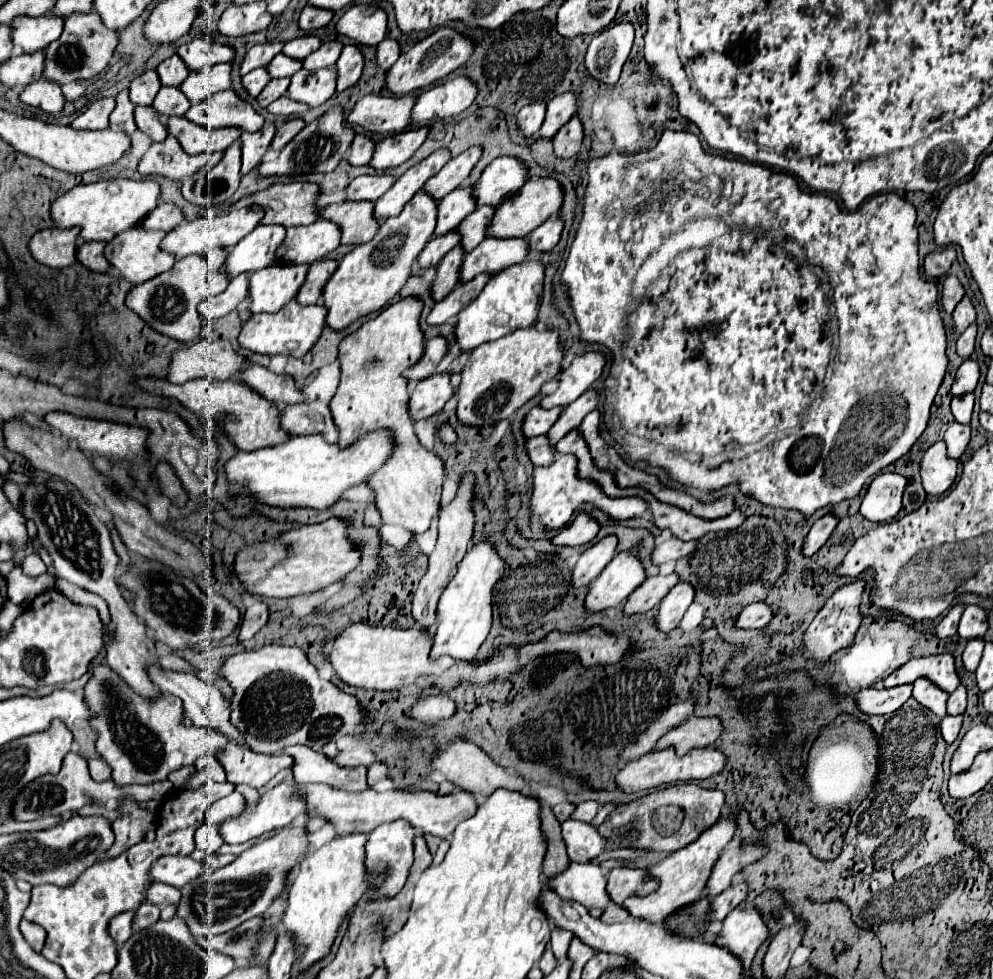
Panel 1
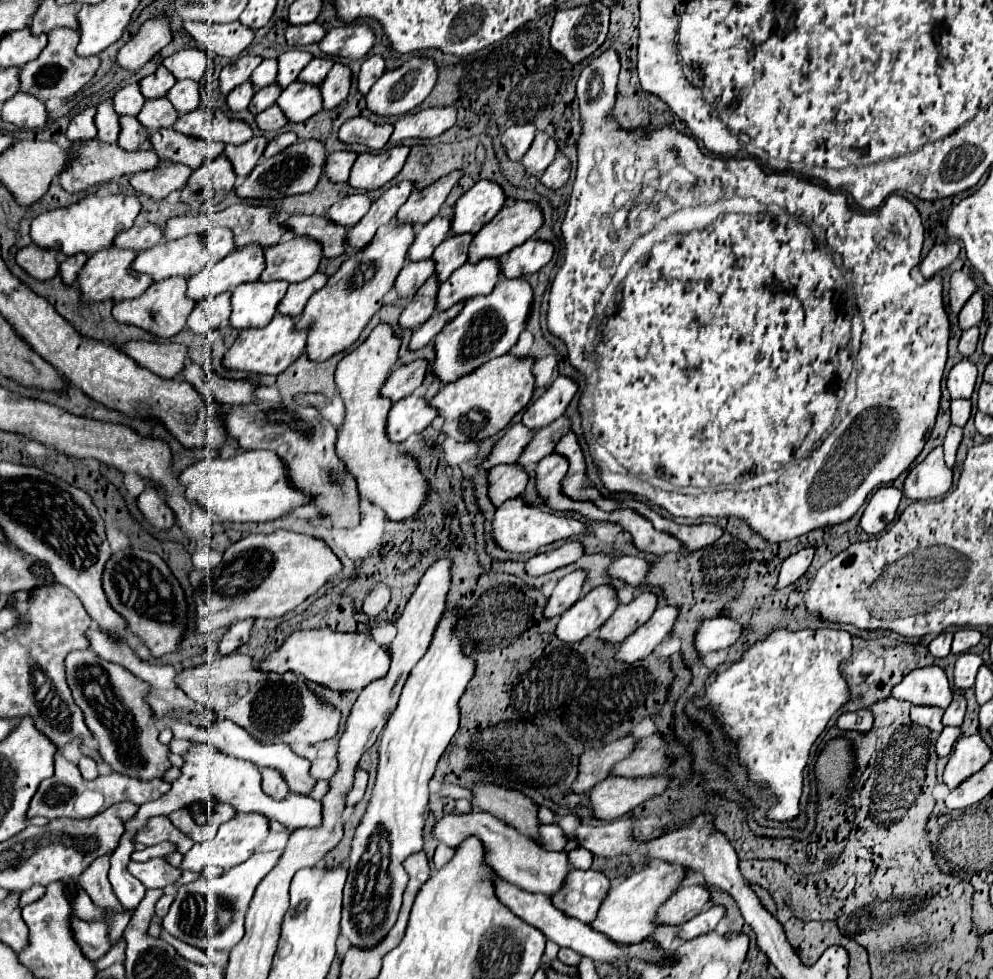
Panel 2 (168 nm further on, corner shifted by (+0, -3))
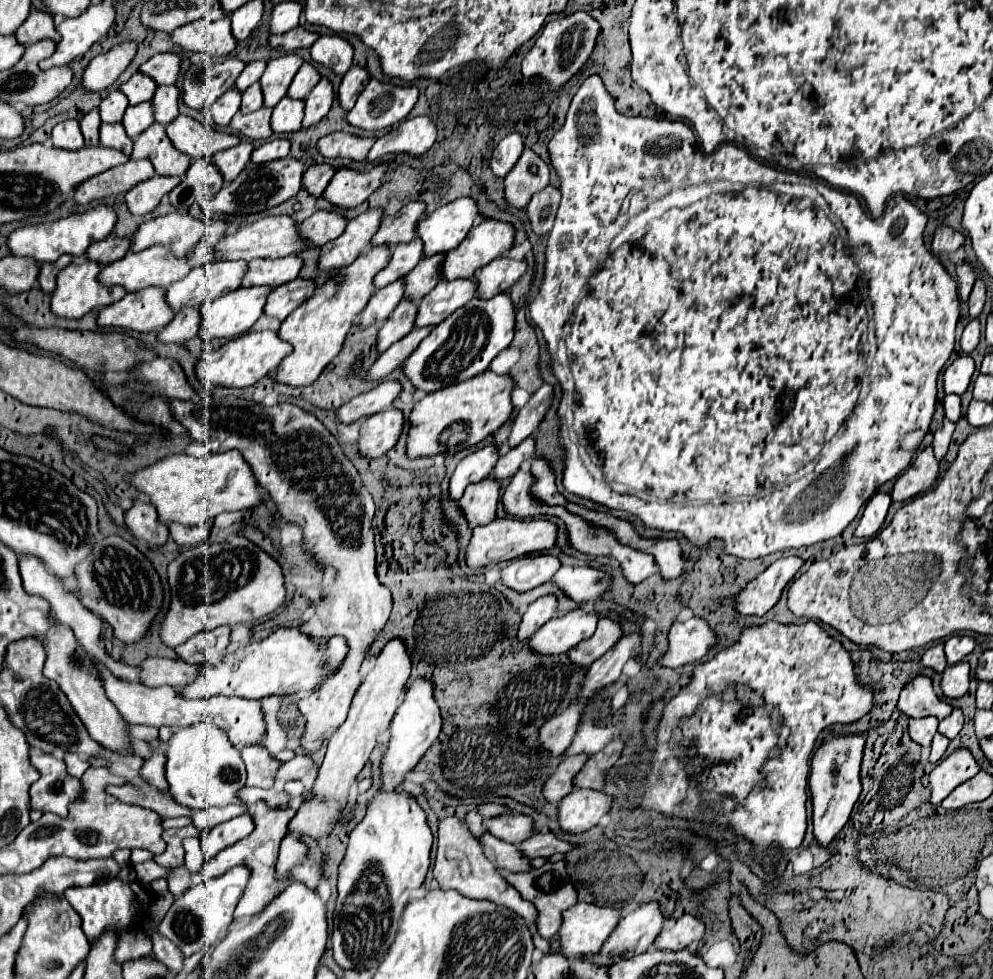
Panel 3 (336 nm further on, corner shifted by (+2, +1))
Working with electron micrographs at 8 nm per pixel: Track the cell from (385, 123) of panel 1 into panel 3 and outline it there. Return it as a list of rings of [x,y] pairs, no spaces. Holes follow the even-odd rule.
[[[332,132],[318,140],[318,150],[326,158],[346,156],[352,160],[364,160],[376,142],[374,136],[354,136],[348,132]]]

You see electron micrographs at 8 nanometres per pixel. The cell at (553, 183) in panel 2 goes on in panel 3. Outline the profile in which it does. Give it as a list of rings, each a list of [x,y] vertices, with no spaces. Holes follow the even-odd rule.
[[[552,184],[538,190],[532,196],[528,204],[528,216],[536,234],[548,234],[552,230],[558,204],[560,204],[560,190]]]

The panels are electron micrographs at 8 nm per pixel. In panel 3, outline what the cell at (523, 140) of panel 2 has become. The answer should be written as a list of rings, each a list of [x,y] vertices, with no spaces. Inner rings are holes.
[[[512,132],[506,138],[502,138],[500,144],[494,148],[494,154],[492,154],[492,160],[490,160],[490,168],[494,170],[494,174],[506,176],[512,170],[512,166],[518,162],[522,150],[524,150],[522,134]]]

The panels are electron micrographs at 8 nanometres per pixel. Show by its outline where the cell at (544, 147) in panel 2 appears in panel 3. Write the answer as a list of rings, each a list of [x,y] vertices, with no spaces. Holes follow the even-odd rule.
[[[526,148],[520,160],[504,178],[506,202],[514,208],[528,206],[532,192],[538,192],[540,188],[548,186],[548,174],[548,164],[532,148]]]

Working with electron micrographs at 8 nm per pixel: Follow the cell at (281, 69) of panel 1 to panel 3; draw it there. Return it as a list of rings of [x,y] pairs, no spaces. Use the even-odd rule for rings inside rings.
[[[264,60],[246,64],[244,72],[242,72],[242,74],[238,76],[238,80],[236,80],[236,88],[238,88],[240,92],[244,92],[248,86],[252,86],[254,82],[260,80],[260,76],[264,74],[264,70],[266,70],[266,62],[264,62]]]

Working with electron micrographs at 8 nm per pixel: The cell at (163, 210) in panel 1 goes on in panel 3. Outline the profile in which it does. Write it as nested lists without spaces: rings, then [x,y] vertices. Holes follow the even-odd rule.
[[[110,234],[108,238],[98,240],[96,244],[92,244],[92,248],[88,248],[86,258],[102,262],[102,264],[110,264],[110,262],[120,260],[122,256],[126,256],[130,252],[130,244],[132,244],[130,238]]]

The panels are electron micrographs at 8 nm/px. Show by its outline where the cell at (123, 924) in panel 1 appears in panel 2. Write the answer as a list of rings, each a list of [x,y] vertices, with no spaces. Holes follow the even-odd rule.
[[[70,916],[72,920],[72,934],[74,940],[78,940],[78,948],[86,952],[88,960],[98,960],[110,950],[108,942],[108,924],[102,924],[100,920],[80,920],[76,916]]]

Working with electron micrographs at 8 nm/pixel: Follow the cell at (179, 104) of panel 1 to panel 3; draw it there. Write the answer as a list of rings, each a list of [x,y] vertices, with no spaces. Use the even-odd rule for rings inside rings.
[[[150,102],[130,106],[124,114],[124,120],[122,120],[124,128],[128,130],[128,136],[132,136],[132,138],[136,138],[140,132],[144,132],[154,122],[156,122],[154,120],[154,108]]]

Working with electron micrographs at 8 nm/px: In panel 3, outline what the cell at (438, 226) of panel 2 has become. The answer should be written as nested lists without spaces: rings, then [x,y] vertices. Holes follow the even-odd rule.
[[[420,238],[394,246],[392,260],[380,274],[376,274],[376,288],[382,288],[400,276],[406,276],[422,260],[422,256],[424,256],[424,244]]]

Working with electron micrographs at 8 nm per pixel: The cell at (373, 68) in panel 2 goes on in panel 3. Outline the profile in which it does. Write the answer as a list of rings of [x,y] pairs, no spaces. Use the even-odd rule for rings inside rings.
[[[352,66],[346,74],[344,80],[338,88],[338,98],[340,98],[340,106],[346,110],[352,110],[352,106],[356,104],[360,92],[364,90],[364,84],[368,84],[370,74],[366,68],[360,66]]]

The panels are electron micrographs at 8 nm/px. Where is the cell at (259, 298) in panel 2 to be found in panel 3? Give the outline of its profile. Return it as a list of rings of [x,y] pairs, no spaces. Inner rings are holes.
[[[236,288],[212,304],[202,304],[200,338],[236,338],[252,328],[252,324],[264,314],[266,298],[272,288]]]

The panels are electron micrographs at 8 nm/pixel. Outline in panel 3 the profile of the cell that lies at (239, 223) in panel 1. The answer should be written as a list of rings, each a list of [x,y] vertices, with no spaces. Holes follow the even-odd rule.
[[[156,244],[148,250],[142,250],[142,252],[130,252],[128,256],[112,262],[112,264],[106,264],[102,274],[100,274],[100,282],[106,284],[106,286],[124,286],[128,292],[136,292],[136,290],[142,290],[146,286],[162,286],[162,288],[168,288],[170,284],[182,280],[184,276],[188,276],[188,272],[192,270],[190,262],[184,260],[184,258],[176,258],[168,246],[164,244]]]

